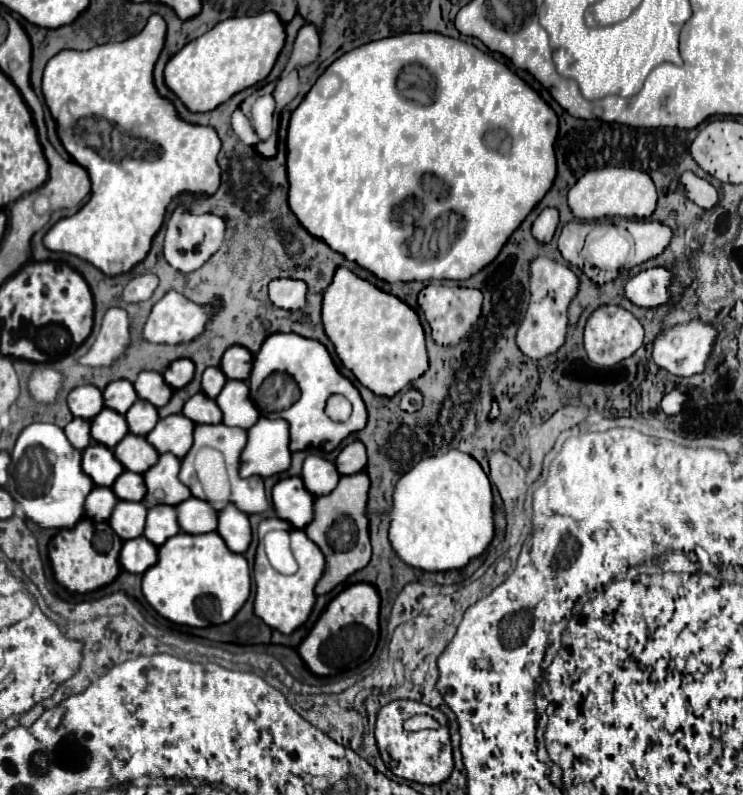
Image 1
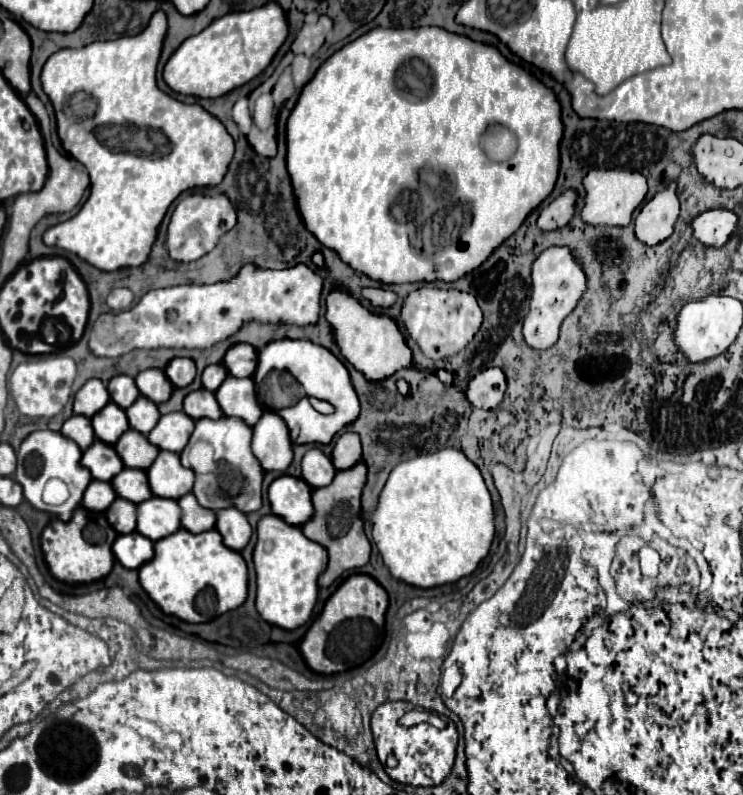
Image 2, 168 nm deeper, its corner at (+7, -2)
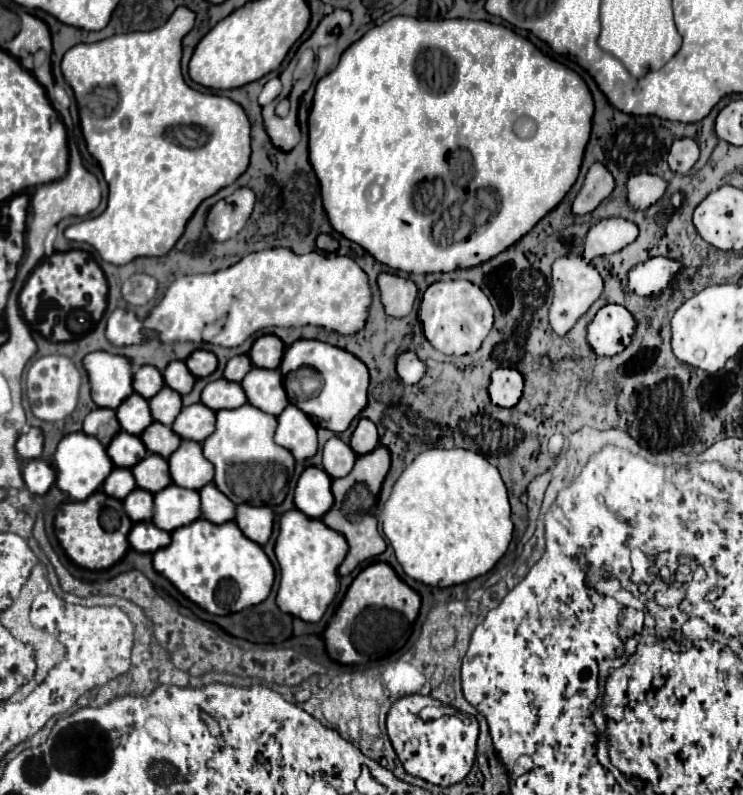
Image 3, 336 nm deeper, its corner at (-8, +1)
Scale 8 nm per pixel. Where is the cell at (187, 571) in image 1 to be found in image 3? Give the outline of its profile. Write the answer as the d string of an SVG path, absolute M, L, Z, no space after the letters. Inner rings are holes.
M204 517L172 531L172 543L154 553L154 569L182 595L214 615L230 615L262 603L276 575L264 549L250 541L236 521L214 525Z

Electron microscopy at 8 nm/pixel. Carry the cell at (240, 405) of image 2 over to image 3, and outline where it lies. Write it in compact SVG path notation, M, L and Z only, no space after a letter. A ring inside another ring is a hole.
M252 367L240 383L248 395L248 403L264 413L280 415L288 405L288 397L282 385L282 375L278 369Z

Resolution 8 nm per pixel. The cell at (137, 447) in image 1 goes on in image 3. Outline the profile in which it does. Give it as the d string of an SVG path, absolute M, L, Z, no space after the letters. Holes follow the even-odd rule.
M154 421L150 427L144 429L144 433L140 435L140 439L144 441L146 449L152 451L152 453L158 453L162 457L170 457L176 447L180 445L180 437L172 431L172 427L168 425L162 425L158 421Z

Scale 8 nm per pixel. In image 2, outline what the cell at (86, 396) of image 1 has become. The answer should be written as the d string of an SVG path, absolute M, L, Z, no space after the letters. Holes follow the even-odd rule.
M93 378L93 380L87 380L87 382L81 386L81 390L75 394L73 412L91 418L91 416L97 414L107 402L109 402L107 388L103 386L101 380Z

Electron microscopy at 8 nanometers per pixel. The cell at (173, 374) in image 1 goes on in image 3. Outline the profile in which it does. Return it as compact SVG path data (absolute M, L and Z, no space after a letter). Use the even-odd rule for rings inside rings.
M198 349L194 351L188 359L186 359L186 365L188 369L196 375L196 377L206 377L210 373L216 371L218 367L218 359L212 351L204 351L204 349Z

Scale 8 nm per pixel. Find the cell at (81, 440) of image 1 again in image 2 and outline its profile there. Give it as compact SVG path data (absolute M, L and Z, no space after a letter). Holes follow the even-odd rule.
M71 416L69 420L65 420L61 434L71 438L81 450L85 450L95 440L95 434L93 434L93 428L89 426L89 422L91 420L85 416Z

